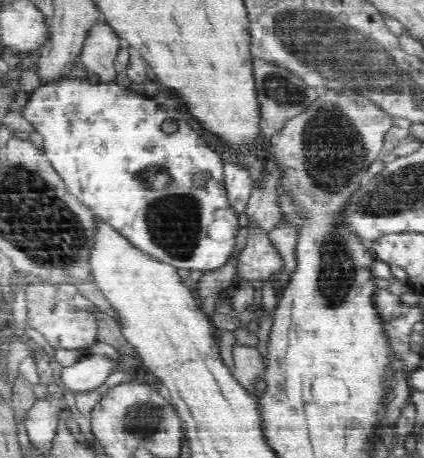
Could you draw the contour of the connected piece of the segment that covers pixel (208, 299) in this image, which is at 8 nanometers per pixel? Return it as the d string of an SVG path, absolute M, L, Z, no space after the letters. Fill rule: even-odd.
M229 256L229 262L223 268L213 272L205 271L199 278L194 289L199 297L200 309L207 316L214 313L217 298L234 286L237 266L237 258Z

